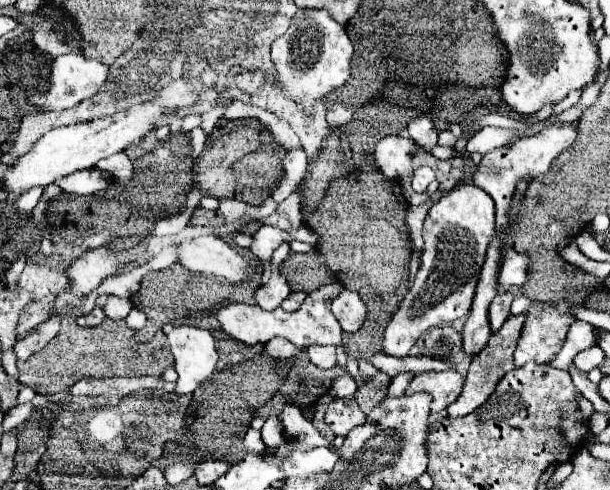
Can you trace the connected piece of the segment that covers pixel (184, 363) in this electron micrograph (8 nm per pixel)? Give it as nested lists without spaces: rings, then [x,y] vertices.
[[[194,326],[172,328],[168,332],[168,342],[176,358],[174,368],[180,376],[174,394],[178,396],[190,394],[216,370],[218,364],[216,342],[210,332]]]

